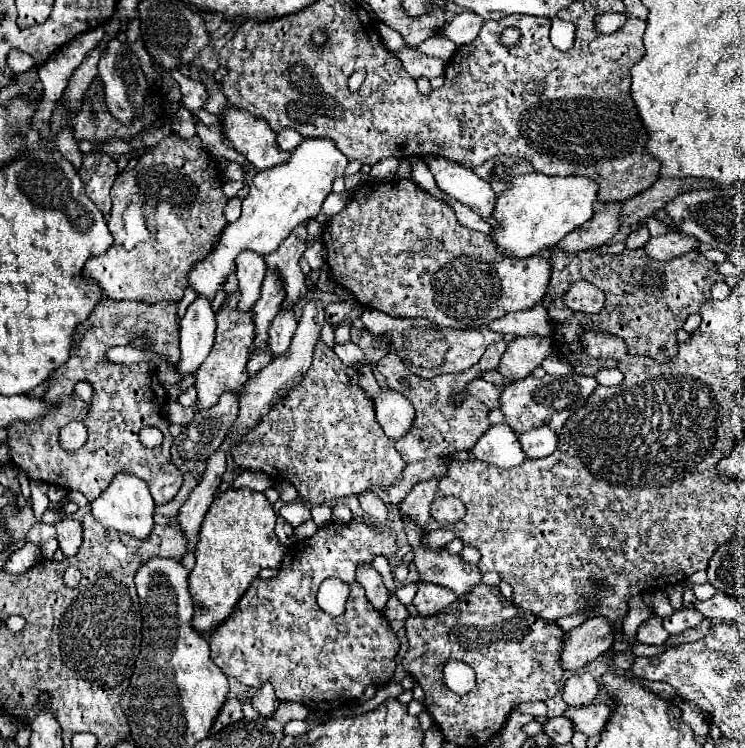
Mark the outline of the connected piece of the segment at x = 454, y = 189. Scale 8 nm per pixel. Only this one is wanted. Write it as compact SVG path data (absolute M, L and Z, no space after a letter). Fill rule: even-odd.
M433 156L425 158L437 186L441 192L445 192L449 198L459 200L461 204L469 206L473 212L477 212L483 218L491 218L493 204L495 204L495 192L483 178L479 178L473 170L455 164L447 158Z

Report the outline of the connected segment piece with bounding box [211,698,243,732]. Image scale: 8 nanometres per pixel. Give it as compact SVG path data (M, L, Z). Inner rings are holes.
M229 698L229 700L223 704L223 708L221 708L221 712L219 712L219 716L217 716L211 732L219 732L221 728L225 728L225 726L229 726L229 724L233 724L233 722L239 722L239 720L243 720L241 702L239 702L237 698Z

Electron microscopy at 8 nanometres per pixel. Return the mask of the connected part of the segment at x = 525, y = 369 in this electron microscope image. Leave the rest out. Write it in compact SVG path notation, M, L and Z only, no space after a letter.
M527 336L515 338L507 344L507 350L499 362L499 374L507 380L521 380L531 374L533 368L541 366L541 362L553 354L551 338Z

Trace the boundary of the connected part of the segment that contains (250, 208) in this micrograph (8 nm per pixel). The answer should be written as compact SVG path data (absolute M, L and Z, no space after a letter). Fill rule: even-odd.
M303 138L303 142L293 150L289 162L257 172L249 186L249 194L243 200L241 218L237 222L229 222L223 228L217 246L203 260L195 262L195 266L189 270L189 288L193 288L197 296L213 300L225 284L225 280L229 278L229 274L235 272L237 254L241 254L243 250L251 250L261 256L275 252L295 226L319 214L323 200L331 192L333 180L337 176L343 176L347 164L349 160L343 152L335 148L331 140Z

